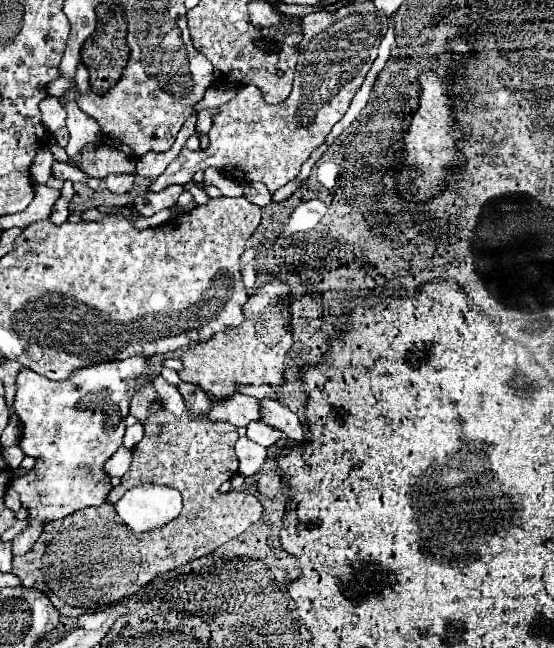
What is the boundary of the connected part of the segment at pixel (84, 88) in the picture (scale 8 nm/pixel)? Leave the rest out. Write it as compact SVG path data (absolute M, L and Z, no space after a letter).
M80 61L78 64L75 82L81 93L86 93L90 89L89 77L88 69L84 66L83 62Z

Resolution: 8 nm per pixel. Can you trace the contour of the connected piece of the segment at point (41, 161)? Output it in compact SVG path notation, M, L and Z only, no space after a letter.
M42 146L38 148L38 154L30 166L30 172L32 172L32 182L34 184L44 184L50 174L52 174L52 164L54 164L54 156L52 152L48 150L48 146Z

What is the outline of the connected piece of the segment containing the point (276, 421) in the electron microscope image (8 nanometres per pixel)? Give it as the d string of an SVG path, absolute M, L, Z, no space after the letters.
M260 398L258 404L262 404L262 418L282 430L290 440L294 442L302 442L304 438L304 432L302 432L302 426L300 426L300 420L294 412L290 412L286 406L282 406L278 400L270 400L270 398Z

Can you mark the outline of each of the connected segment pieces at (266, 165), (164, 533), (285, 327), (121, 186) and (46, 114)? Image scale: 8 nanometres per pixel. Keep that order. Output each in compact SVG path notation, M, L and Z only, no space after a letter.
M364 2L364 4L354 4L354 6L342 6L342 8L330 10L330 12L322 10L316 14L306 14L300 18L298 26L300 26L304 38L298 48L298 66L294 72L294 86L292 86L290 96L282 104L272 106L262 100L262 94L258 92L258 88L242 86L236 92L236 96L230 102L222 104L218 108L218 114L212 116L208 148L192 151L184 147L163 174L156 181L151 182L150 191L158 192L172 184L184 186L186 182L192 180L194 172L204 170L208 166L228 170L228 174L236 180L264 182L268 186L268 190L272 190L272 192L278 190L280 186L284 186L288 180L298 176L300 166L310 158L310 154L316 148L320 148L326 142L326 136L332 132L334 124L340 122L342 116L346 114L346 110L354 98L354 92L360 88L360 84L364 80L364 76L362 76L364 68L360 68L360 62L370 60L370 64L372 64L374 58L378 56L378 44L388 30L388 18L382 12L378 12L372 2Z
M146 384L144 390L138 390L132 396L130 414L134 414L144 424L146 432L144 438L132 448L132 464L122 476L122 484L118 488L126 492L134 486L153 483L175 488L182 494L184 508L180 516L176 516L162 528L154 528L150 556L142 556L143 567L150 564L152 570L168 572L190 560L214 552L234 536L242 534L260 518L262 504L251 494L233 490L223 494L218 492L218 486L238 472L238 458L234 452L234 444L238 440L236 426L228 422L210 422L206 418L184 420L184 416L188 418L188 414L174 418L164 410L158 414L148 414L148 404L152 400L160 400L152 384Z
M270 280L252 294L244 304L246 320L240 326L218 332L210 340L198 342L182 354L184 370L180 370L180 380L198 384L212 398L230 396L236 384L282 384L284 358L292 346L288 294L290 290L278 280Z
M114 174L114 176L106 176L106 186L112 192L128 192L134 184L134 174Z
M46 96L40 104L40 112L42 112L42 124L48 128L48 132L56 132L58 128L64 126L66 110L62 108L56 96Z

